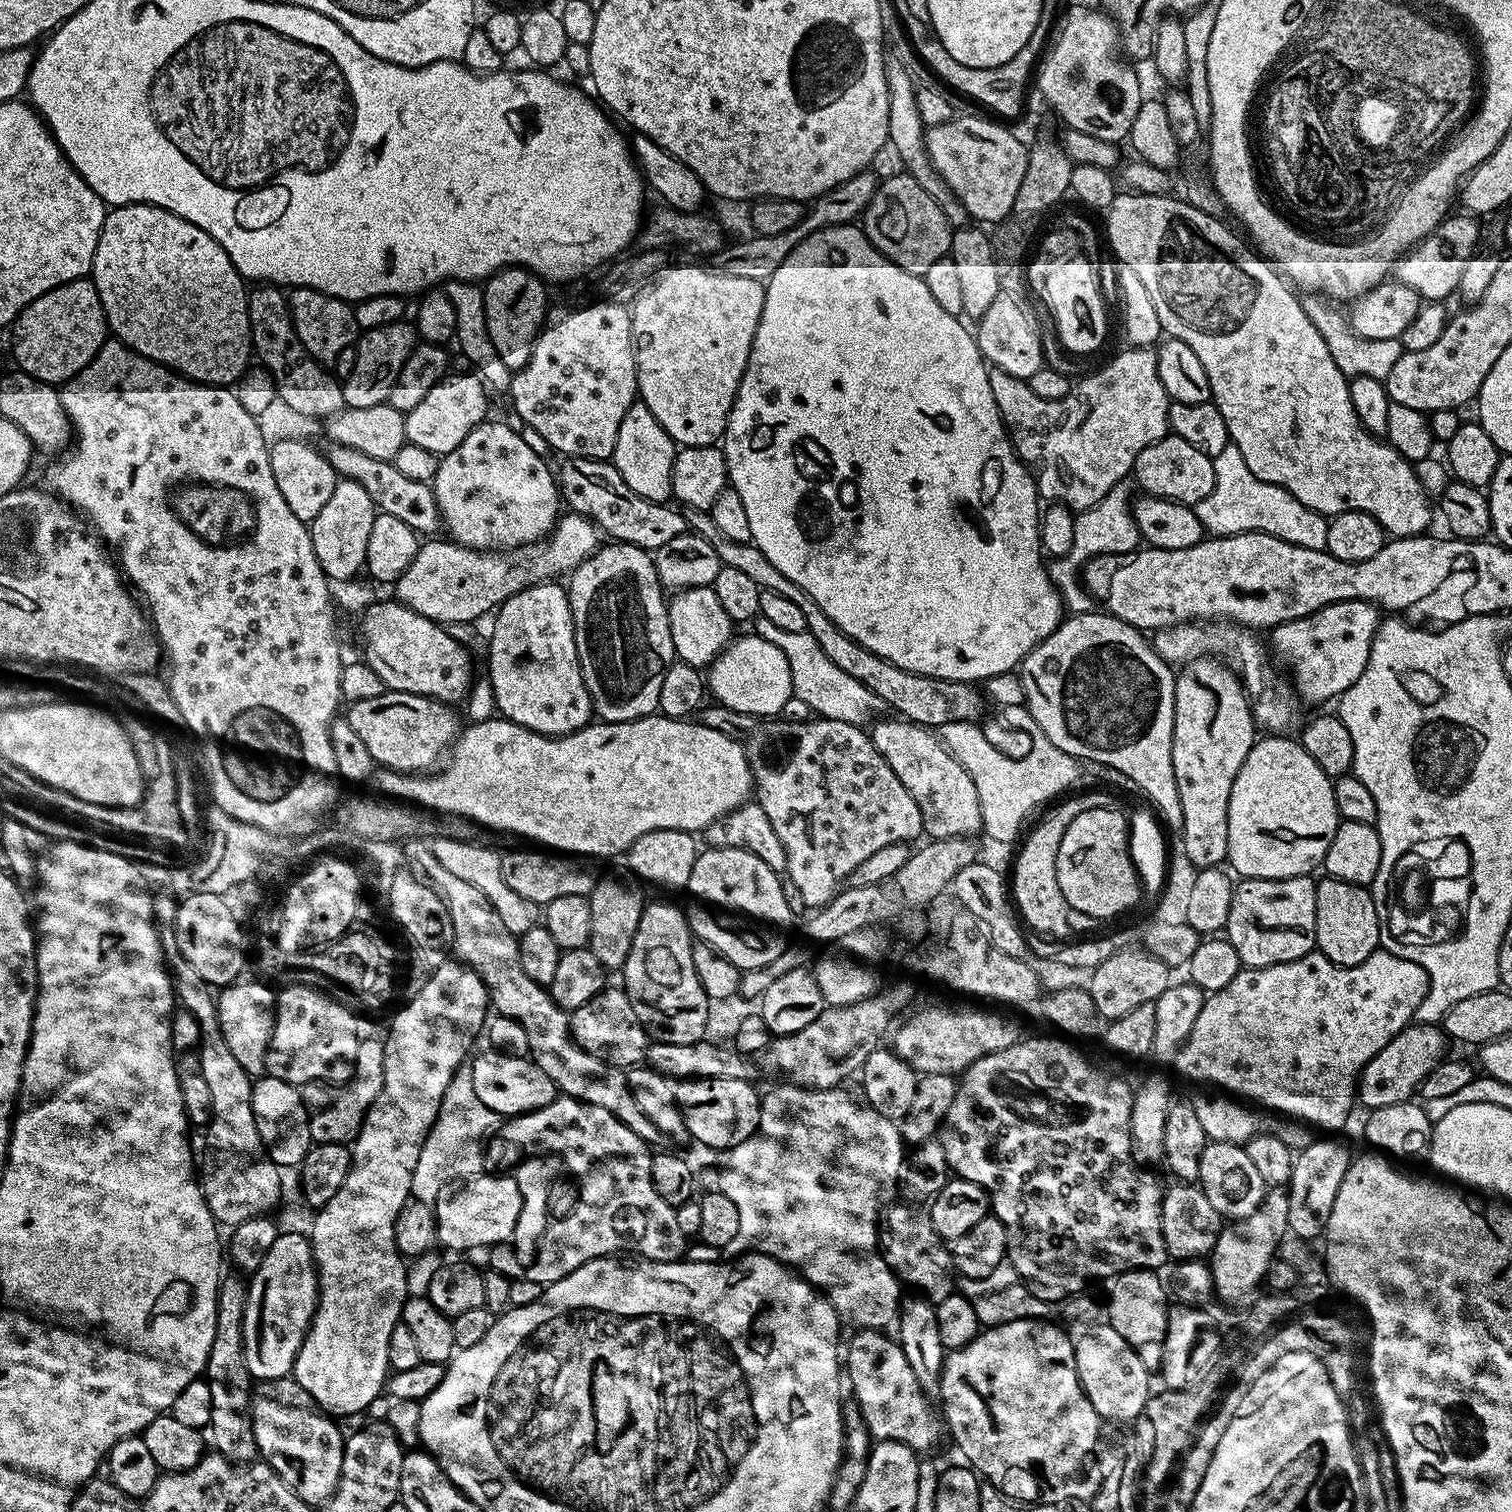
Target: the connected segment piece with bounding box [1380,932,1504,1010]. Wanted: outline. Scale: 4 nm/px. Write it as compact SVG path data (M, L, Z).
M1380 932L1380 948L1390 954L1398 954L1398 958L1410 958L1410 962L1418 962L1418 966L1427 970L1430 987L1424 999L1424 1008L1430 1010L1439 1004L1457 1004L1462 1002L1462 998L1499 989L1498 958L1503 937L1500 932L1468 932L1464 940L1456 940L1456 944L1444 944L1444 948L1404 948L1404 944L1396 944L1388 932Z

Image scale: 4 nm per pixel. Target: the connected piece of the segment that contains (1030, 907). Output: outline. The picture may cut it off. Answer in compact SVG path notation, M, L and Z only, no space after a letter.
M1102 791L1106 792L1092 792L1089 796L1076 796L1073 800L1061 799L1059 803L1052 806L1057 806L1057 808L1049 807L1043 813L1045 816L1033 826L1032 833L1028 837L1026 837L1027 835L1023 837L1024 845L1021 846L1020 853L1016 856L1016 865L1012 868L1012 876L1010 872L1010 896L1014 901L1019 919L1033 933L1038 934L1038 926L1040 926L1040 892L1044 888L1044 878L1048 878L1050 866L1056 866L1058 862L1058 846L1062 846L1062 838L1066 834L1067 828L1070 827L1070 822L1074 822L1074 818L1078 818L1078 814L1091 808L1117 807L1118 801L1111 796L1112 792Z

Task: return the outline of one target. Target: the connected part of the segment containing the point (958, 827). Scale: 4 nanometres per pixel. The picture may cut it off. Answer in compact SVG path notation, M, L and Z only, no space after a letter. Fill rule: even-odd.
M893 719L878 721L870 728L870 735L878 754L890 762L890 770L898 774L910 798L918 802L924 832L934 840L955 836L975 837L983 829L984 823L978 790L974 790L974 778L966 774L958 758L949 754L948 747L933 729L915 724L912 720Z

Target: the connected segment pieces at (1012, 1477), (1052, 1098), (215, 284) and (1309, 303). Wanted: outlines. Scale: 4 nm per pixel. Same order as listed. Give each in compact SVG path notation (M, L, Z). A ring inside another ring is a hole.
M1037 1318L1035 1320L1015 1320L1005 1324L994 1324L985 1327L979 1336L966 1346L951 1349L945 1355L944 1369L940 1375L940 1391L938 1393L938 1404L944 1407L942 1420L946 1425L946 1432L952 1435L956 1448L965 1456L967 1463L981 1477L986 1478L987 1483L993 1484L999 1492L1004 1493L1009 1500L1019 1502L1025 1506L1029 1504L1054 1504L1063 1505L1063 1500L1085 1500L1091 1501L1096 1492L1101 1488L1105 1469L1098 1457L1096 1440L1102 1435L1102 1421L1100 1416L1090 1406L1090 1398L1080 1385L1078 1370L1076 1369L1076 1346L1073 1337L1067 1336L1056 1324L1051 1324L1051 1319Z
M1032 1036L1029 1040L1021 1038L1014 1046L1006 1046L1006 1050L998 1050L994 1054L978 1058L970 1067L964 1069L959 1077L954 1102L950 1102L950 1110L946 1110L944 1123L938 1133L942 1150L946 1150L949 1169L959 1179L976 1182L984 1189L988 1193L991 1215L996 1216L1002 1226L1006 1226L1007 1263L1014 1266L1016 1273L1023 1278L1025 1284L1034 1289L1040 1300L1049 1302L1063 1302L1083 1293L1084 1287L1095 1280L1108 1282L1124 1272L1160 1270L1160 1267L1170 1260L1166 1250L1166 1238L1162 1238L1165 1185L1160 1185L1160 1180L1154 1173L1140 1169L1143 1167L1132 1151L1133 1085L1128 1085L1120 1076L1103 1072L1098 1065L1091 1064L1078 1049L1071 1048L1067 1039L1064 1040L1055 1040L1052 1036Z
M121 204L113 207L104 217L102 234L98 238L98 246L94 250L90 279L98 290L98 298L104 307L104 316L108 320L109 333L121 344L126 345L133 352L137 352L139 356L153 360L156 364L162 364L165 368L197 384L232 386L249 371L248 359L253 359L254 356L252 327L248 317L249 289L246 287L244 277L234 266L234 262L230 262L226 250L222 250L220 243L210 233L194 226L194 222L153 204Z
M1303 293L1300 296L1300 305L1305 311L1307 318L1315 326L1326 342L1330 356L1334 359L1335 365L1342 370L1344 376L1374 377L1385 381L1394 368L1398 358L1404 352L1404 346L1399 339L1362 339L1355 332L1351 331L1351 323L1337 309L1339 308L1329 297L1319 293Z

